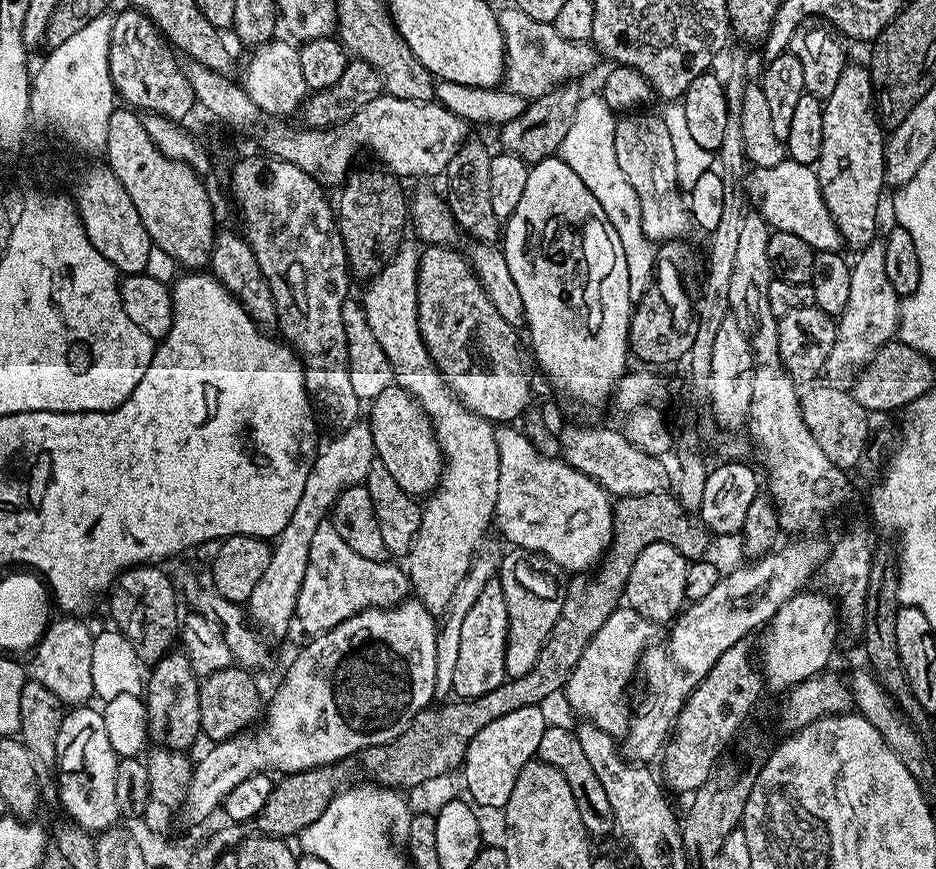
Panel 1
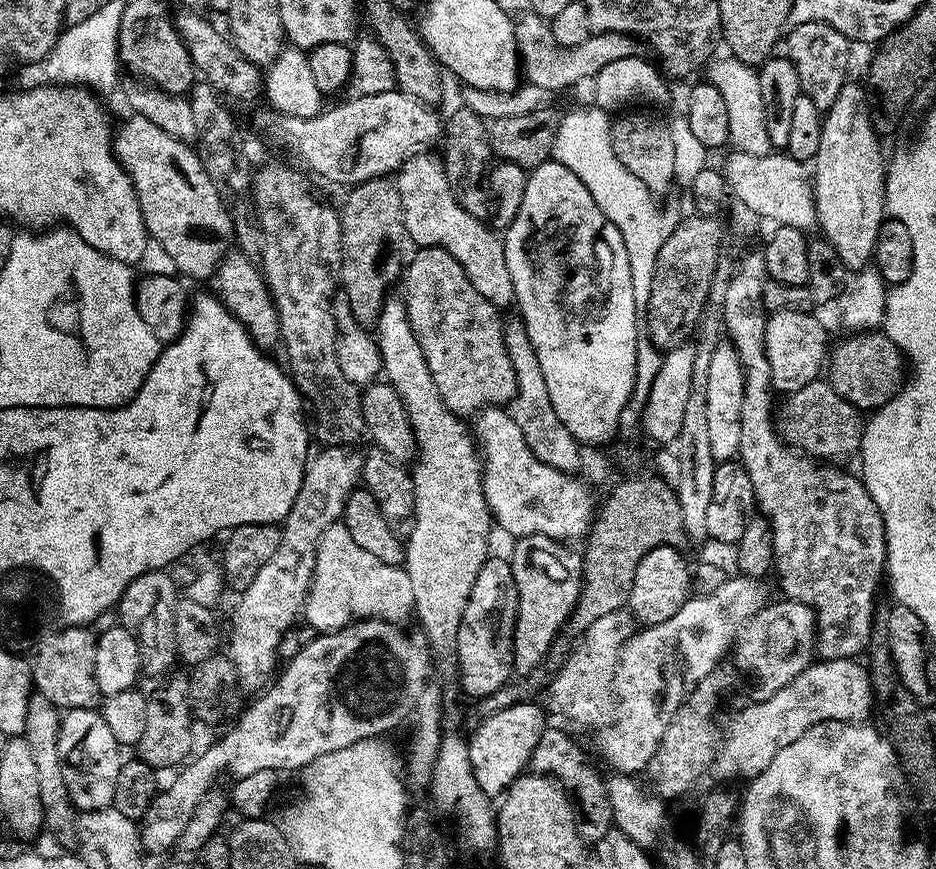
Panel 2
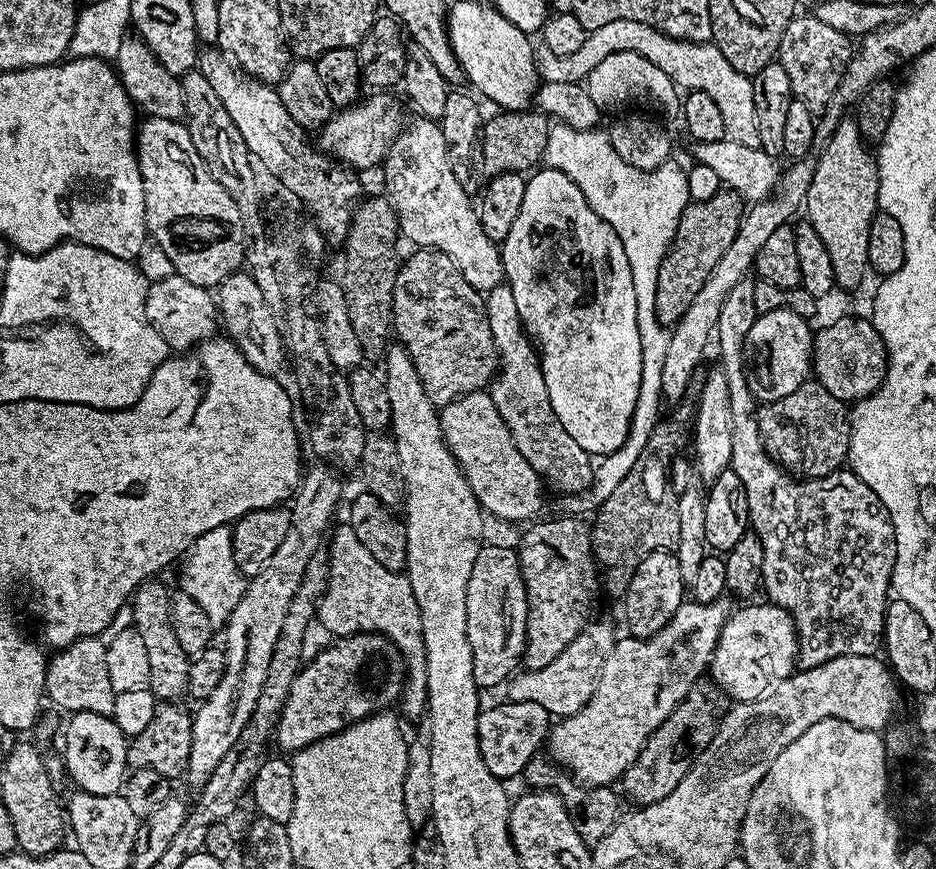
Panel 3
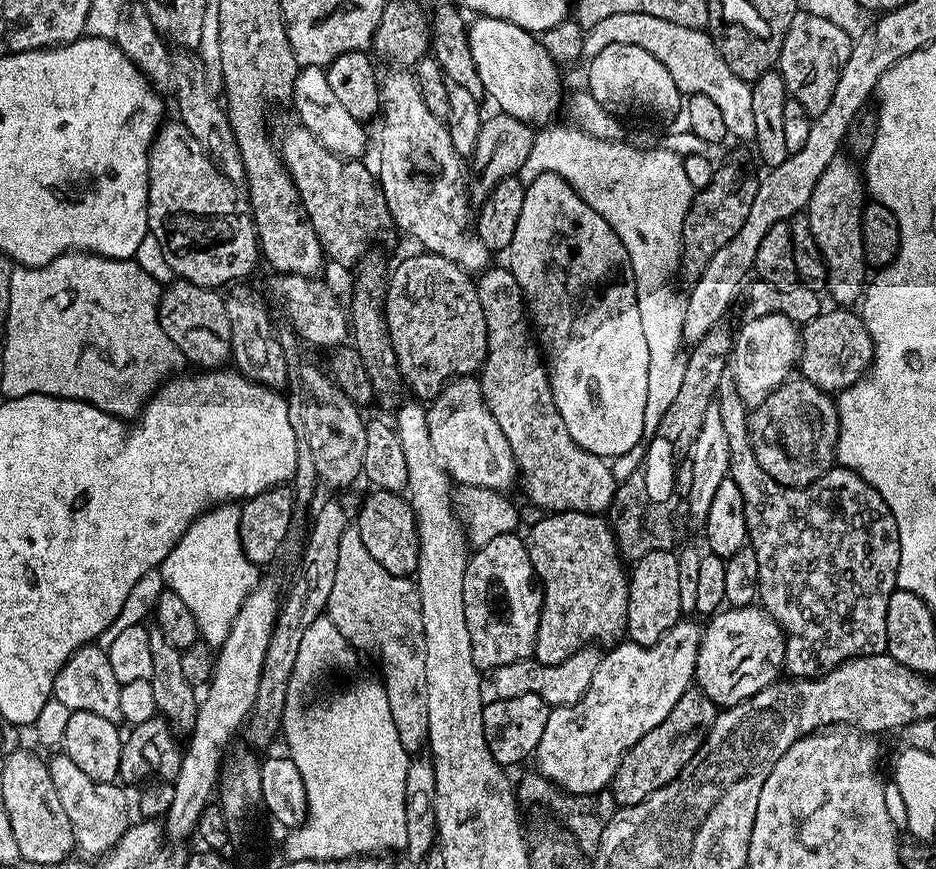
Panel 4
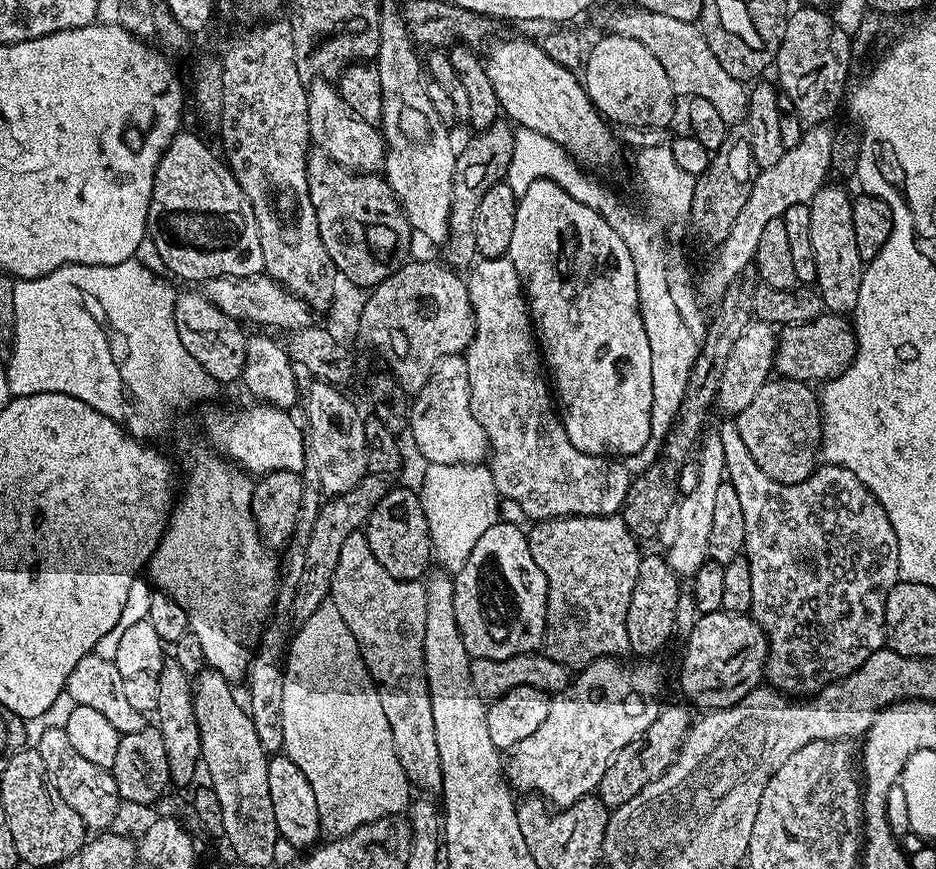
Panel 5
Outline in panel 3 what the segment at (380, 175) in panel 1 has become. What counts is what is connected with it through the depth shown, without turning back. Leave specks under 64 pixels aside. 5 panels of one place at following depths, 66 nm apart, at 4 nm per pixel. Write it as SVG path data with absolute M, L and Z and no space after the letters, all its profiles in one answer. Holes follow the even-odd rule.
M387 195L361 199L355 205L350 230L344 239L344 276L342 283L346 294L346 309L350 324L365 357L370 361L383 361L394 340L392 307L394 306L394 282L400 273L402 256L396 253L396 236L401 235L400 219Z

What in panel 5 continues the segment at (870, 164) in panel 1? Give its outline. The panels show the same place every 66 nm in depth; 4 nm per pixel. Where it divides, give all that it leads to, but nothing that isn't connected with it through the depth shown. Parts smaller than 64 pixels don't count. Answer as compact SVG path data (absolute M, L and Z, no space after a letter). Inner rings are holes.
M832 182L823 186L814 194L810 210L810 242L814 246L814 263L818 265L818 274L814 285L820 293L825 309L829 313L852 314L858 306L858 290L862 286L862 274L866 262L858 254L858 242L854 239L854 210L852 209L852 196L847 192L846 187L839 183Z

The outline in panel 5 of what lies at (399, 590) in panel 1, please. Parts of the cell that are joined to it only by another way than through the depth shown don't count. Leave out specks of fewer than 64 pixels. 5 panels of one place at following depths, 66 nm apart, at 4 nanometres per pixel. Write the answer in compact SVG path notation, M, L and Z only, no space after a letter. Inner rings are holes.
M358 531L350 534L350 538L346 538L342 546L342 554L338 557L338 570L334 570L332 579L330 602L338 606L342 622L350 626L350 634L354 634L358 642L368 675L376 683L386 722L390 722L390 734L394 734L394 750L398 754L398 762L402 762L402 770L406 770L409 781L415 787L417 784L418 787L425 788L425 793L435 793L442 782L442 770L438 762L438 738L434 738L434 710L430 706L430 690L424 665L425 585L420 580L399 580L386 574L386 570L382 570L382 562L374 558L374 550L370 550L370 542L364 537L363 531Z

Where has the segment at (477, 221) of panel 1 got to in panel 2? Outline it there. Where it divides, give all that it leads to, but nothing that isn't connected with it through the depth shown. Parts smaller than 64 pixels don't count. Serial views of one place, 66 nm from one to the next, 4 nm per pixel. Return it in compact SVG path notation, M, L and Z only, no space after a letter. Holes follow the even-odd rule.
M458 106L444 124L442 163L450 188L454 190L459 205L471 216L485 219L488 214L487 169L492 160L491 140L488 124L476 112L465 106Z

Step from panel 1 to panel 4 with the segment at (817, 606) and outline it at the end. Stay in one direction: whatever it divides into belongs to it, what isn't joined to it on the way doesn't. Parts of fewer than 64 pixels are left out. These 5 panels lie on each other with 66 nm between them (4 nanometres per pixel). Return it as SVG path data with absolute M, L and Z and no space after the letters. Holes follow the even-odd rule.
M729 607L711 617L702 628L695 687L718 706L741 704L766 686L775 684L784 667L784 632L763 607Z

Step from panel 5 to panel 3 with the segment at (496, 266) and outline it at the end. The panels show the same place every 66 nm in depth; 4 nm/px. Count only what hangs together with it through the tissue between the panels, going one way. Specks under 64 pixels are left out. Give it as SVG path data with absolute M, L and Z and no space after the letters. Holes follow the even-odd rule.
M505 282L490 290L484 301L490 318L490 334L494 334L494 346L500 359L500 367L490 385L492 401L502 414L502 422L514 438L514 446L522 453L522 458L534 466L541 480L556 492L581 494L592 486L594 460L570 434L566 434L554 406L550 406L550 394L546 390L546 378L542 378L540 354L532 343L532 337L524 328L514 303L514 290Z

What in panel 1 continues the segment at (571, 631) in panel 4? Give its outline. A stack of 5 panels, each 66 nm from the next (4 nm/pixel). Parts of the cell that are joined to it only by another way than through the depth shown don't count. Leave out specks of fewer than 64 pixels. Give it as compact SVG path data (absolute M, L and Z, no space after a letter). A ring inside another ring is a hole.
M524 554L512 557L505 555L499 569L499 579L504 585L506 610L508 611L508 641L506 642L506 670L511 678L522 678L538 662L554 622L558 622L561 601L555 600L556 584L536 564L528 564L529 557Z

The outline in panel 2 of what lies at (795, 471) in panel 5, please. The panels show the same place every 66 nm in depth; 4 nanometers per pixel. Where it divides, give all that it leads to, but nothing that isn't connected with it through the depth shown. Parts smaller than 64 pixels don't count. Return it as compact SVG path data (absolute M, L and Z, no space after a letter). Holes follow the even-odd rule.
M818 378L802 386L802 390L791 393L785 400L788 401L781 408L779 405L774 420L776 431L785 444L809 458L831 462L836 466L843 465L843 460L848 460L851 456L853 459L859 453L865 421L856 407L846 398L839 397L828 382Z

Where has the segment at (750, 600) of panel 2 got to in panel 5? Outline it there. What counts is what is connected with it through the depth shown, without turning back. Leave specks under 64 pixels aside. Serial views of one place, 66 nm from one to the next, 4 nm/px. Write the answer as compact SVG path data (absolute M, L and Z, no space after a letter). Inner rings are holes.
M605 658L583 665L578 672L580 677L577 680L575 677L563 692L549 699L546 722L542 722L530 738L522 738L522 742L511 749L509 756L512 757L507 757L506 779L517 793L542 796L556 810L568 807L583 796L593 795L599 789L602 774L606 774L606 766L610 766L614 754L618 754L622 746L634 742L634 738L658 718L662 707L660 691L664 688L659 666L652 664L656 662L620 663L624 662Z

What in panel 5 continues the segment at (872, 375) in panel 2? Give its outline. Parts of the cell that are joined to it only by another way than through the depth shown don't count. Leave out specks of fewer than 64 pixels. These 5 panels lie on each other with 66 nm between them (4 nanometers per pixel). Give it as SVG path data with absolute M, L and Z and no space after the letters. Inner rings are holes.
M825 312L814 322L806 322L798 326L782 326L779 329L773 371L781 379L822 384L844 373L852 364L856 350L856 333L849 319L841 313Z

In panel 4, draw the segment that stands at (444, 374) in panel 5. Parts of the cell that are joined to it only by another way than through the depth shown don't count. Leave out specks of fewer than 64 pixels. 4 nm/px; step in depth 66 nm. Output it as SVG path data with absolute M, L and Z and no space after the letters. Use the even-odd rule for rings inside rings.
M475 375L449 380L427 405L426 411L432 453L457 485L489 488L504 494L512 483L517 483L518 469L510 442L506 442L506 434L502 434L502 426L494 422Z

